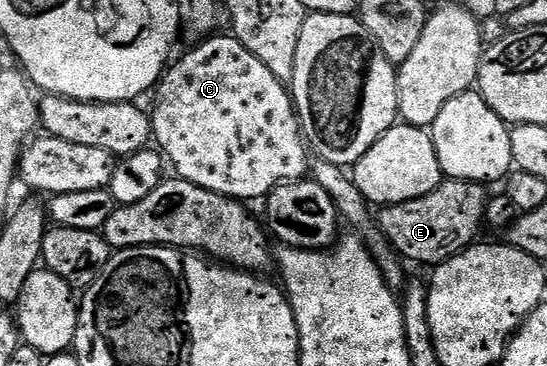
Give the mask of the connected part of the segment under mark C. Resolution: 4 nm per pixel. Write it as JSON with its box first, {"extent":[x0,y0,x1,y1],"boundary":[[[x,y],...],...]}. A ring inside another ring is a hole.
{"extent":[150,35,310,203],"boundary":[[[212,35],[201,40],[204,42],[197,49],[190,50],[177,65],[176,62],[169,64],[164,76],[160,78],[154,89],[156,102],[153,103],[152,109],[150,108],[152,135],[159,152],[166,158],[167,164],[171,168],[172,165],[176,168],[175,176],[179,180],[189,181],[206,191],[214,191],[223,197],[233,197],[235,201],[252,203],[255,197],[267,198],[269,193],[273,193],[285,181],[298,181],[307,178],[310,173],[310,149],[304,140],[300,119],[296,115],[296,106],[292,103],[289,86],[285,82],[274,79],[274,75],[266,67],[266,63],[262,63],[262,59],[258,59],[258,55],[250,55],[250,51],[246,51],[246,47],[242,47],[242,43],[237,41],[235,37],[231,35],[216,36]]]}

